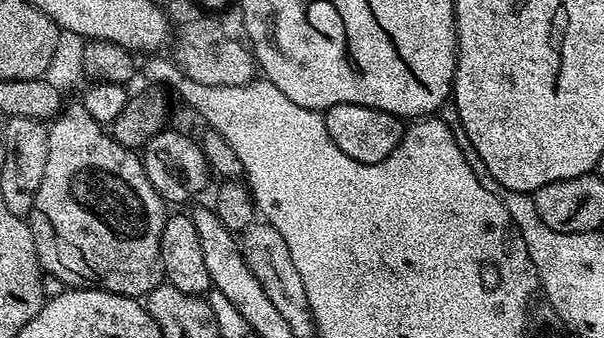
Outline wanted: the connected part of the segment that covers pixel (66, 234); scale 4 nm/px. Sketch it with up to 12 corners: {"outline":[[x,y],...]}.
{"outline":[[65,103],[30,227],[66,286],[165,283],[144,161]]}

